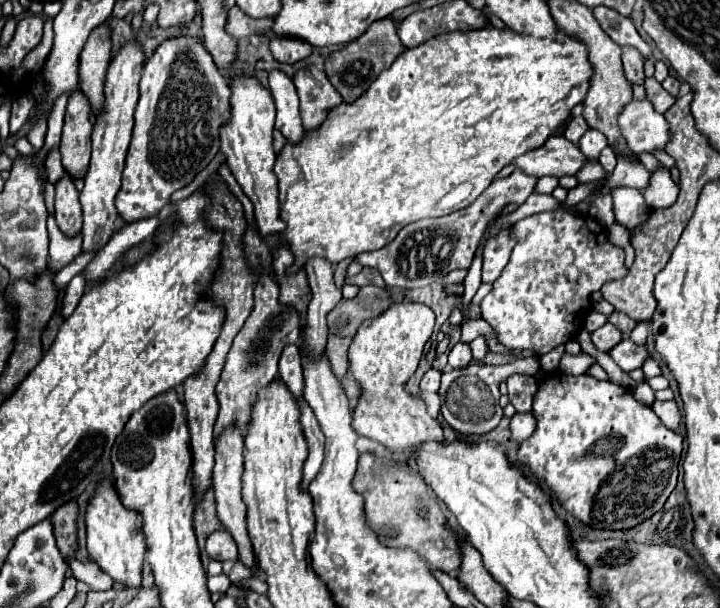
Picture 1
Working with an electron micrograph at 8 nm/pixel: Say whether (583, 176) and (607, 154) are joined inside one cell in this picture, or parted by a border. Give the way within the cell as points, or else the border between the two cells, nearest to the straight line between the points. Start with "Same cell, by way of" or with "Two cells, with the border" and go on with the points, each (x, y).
Two cells, with the border (598, 161), (609, 174)

